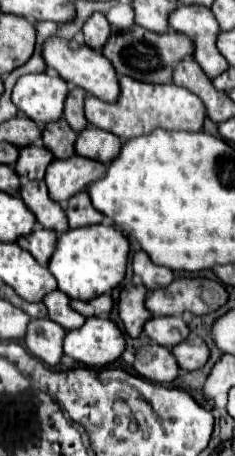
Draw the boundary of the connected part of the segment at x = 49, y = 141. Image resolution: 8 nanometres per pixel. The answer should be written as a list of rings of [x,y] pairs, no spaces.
[[[61,118],[43,128],[43,146],[47,146],[55,158],[69,158],[75,154],[77,134]]]

